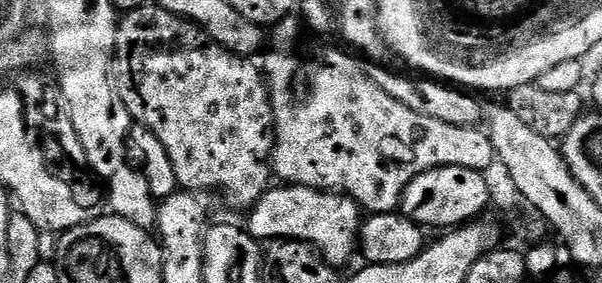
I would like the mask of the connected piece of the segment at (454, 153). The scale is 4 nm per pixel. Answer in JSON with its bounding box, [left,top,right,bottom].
[260,17,496,215]

